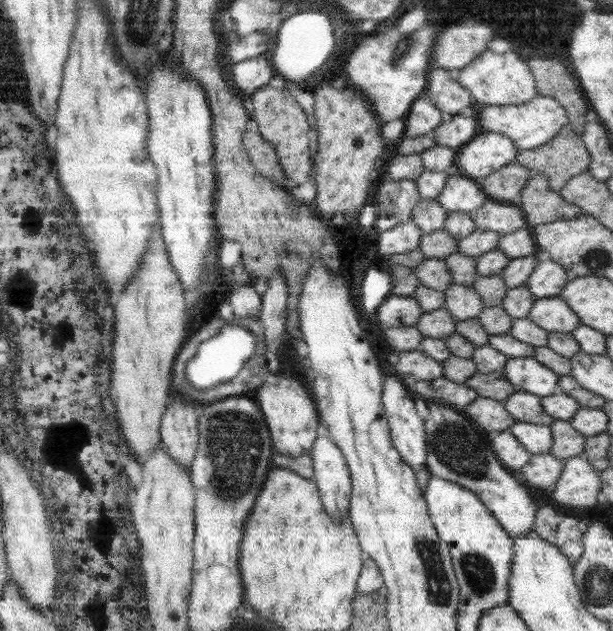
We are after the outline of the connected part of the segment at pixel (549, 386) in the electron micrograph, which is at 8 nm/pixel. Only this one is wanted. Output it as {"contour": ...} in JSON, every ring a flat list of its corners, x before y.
{"contour":[[509,358,503,370,505,379,513,384,517,391,541,397,558,392,559,375,535,358]]}

